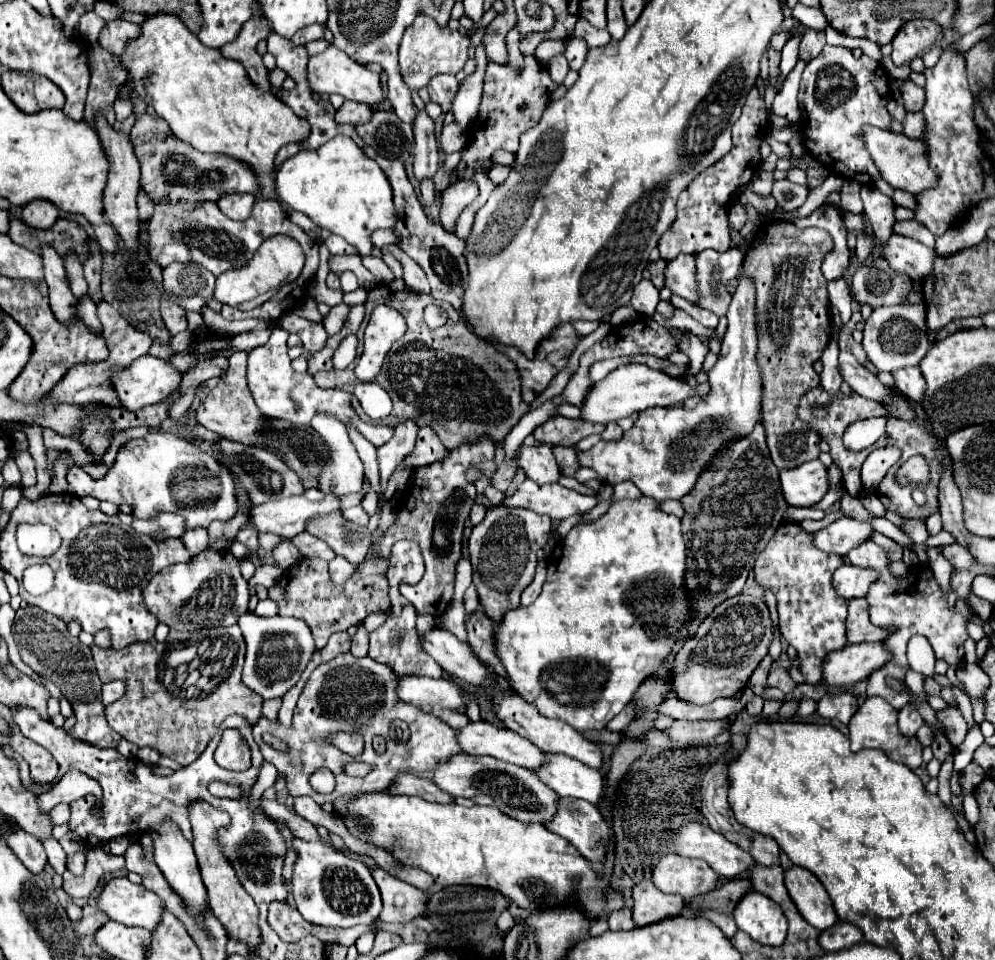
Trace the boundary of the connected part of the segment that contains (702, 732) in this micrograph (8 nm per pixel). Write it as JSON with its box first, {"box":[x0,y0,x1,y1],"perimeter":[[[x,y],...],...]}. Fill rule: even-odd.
{"box":[667,717,731,745],"perimeter":[[[727,717],[713,721],[675,721],[667,733],[681,745],[697,745],[721,735],[725,729],[731,729],[731,721]]]}

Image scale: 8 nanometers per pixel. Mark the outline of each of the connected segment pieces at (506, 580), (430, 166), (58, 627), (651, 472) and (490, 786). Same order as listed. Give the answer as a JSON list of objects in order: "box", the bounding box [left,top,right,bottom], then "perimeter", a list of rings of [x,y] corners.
[{"box":[469,505,551,621],"perimeter":[[[497,505],[487,509],[485,519],[473,527],[473,533],[469,537],[469,555],[473,565],[473,585],[479,591],[479,601],[487,617],[493,621],[501,621],[503,613],[509,609],[519,607],[519,595],[523,589],[533,581],[535,567],[537,567],[537,551],[551,539],[551,519],[547,515],[539,515],[529,509],[521,507],[505,507]]]},{"box":[413,113,439,181],"perimeter":[[[417,113],[413,119],[413,133],[415,133],[415,163],[413,173],[421,181],[423,177],[433,177],[439,169],[439,149],[433,133],[433,121],[425,113]]]},{"box":[11,609,121,747],"perimeter":[[[19,609],[13,621],[11,635],[19,647],[23,663],[31,665],[43,679],[55,683],[63,695],[71,701],[75,711],[75,725],[71,729],[73,737],[87,741],[95,747],[117,747],[121,737],[107,725],[105,705],[101,703],[101,679],[95,673],[95,661],[91,661],[91,649],[85,647],[77,637],[71,637],[67,631],[67,623],[59,621],[59,617],[51,617],[49,613],[37,609]]]},{"box":[577,273,761,501],"perimeter":[[[745,273],[739,277],[737,289],[733,293],[733,301],[727,311],[727,333],[721,341],[721,355],[715,363],[715,367],[709,371],[709,381],[713,381],[713,389],[709,397],[705,397],[693,411],[685,411],[679,407],[651,407],[641,411],[635,425],[623,433],[619,441],[599,441],[595,447],[587,451],[577,449],[579,463],[583,467],[593,469],[603,483],[617,485],[621,481],[631,481],[639,487],[639,491],[647,497],[653,497],[655,501],[665,499],[681,499],[687,495],[699,473],[703,471],[709,457],[713,457],[719,451],[719,445],[735,435],[747,435],[753,425],[761,417],[761,371],[757,365],[757,329],[755,329],[755,283]]]},{"box":[433,753,557,823],"perimeter":[[[457,753],[443,763],[437,763],[433,769],[433,783],[449,793],[451,797],[467,797],[475,805],[491,805],[501,809],[505,815],[527,821],[527,823],[545,823],[555,815],[557,795],[543,785],[537,775],[525,767],[503,763],[495,757],[475,757],[467,753]]]}]

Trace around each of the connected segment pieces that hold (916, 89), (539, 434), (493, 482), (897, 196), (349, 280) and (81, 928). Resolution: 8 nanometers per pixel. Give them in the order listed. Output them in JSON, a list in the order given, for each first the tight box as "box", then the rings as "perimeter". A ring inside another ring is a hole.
[{"box":[891,79,925,111],"perimeter":[[[891,79],[891,89],[901,93],[907,111],[919,111],[923,107],[925,91],[919,85],[915,85],[911,79]]]},{"box":[533,415,605,447],"perimeter":[[[553,415],[543,425],[539,425],[539,429],[533,431],[533,437],[547,445],[575,447],[583,437],[601,433],[603,429],[605,429],[605,425],[595,425],[595,423],[587,423],[583,419],[567,419],[561,415]]]},{"box":[489,446,519,491],"perimeter":[[[499,446],[495,450],[494,462],[498,467],[495,475],[491,477],[489,485],[495,487],[497,491],[505,491],[505,489],[509,489],[519,465],[515,463],[515,457],[511,459],[511,463],[503,463],[503,450]]]},{"box":[893,189,915,209],"perimeter":[[[901,189],[893,193],[893,203],[895,205],[901,205],[901,207],[907,207],[907,209],[915,209],[915,197],[911,193],[903,193]]]},{"box":[339,271,359,293],"perimeter":[[[343,271],[343,273],[339,275],[339,279],[341,279],[341,289],[343,289],[345,293],[349,293],[349,291],[355,291],[355,289],[359,287],[359,283],[357,283],[357,277],[355,277],[351,271]]]},{"box":[73,899,107,937],"perimeter":[[[89,899],[85,905],[83,905],[83,917],[79,921],[73,923],[73,929],[75,929],[75,935],[77,937],[85,937],[85,935],[93,935],[107,919],[107,915],[103,915],[101,911],[97,911],[95,907],[95,899]]]}]

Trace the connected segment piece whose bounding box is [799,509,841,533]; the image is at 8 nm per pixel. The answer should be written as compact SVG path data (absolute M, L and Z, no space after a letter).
M837 509L837 511L831 511L831 513L827 513L827 515L825 515L825 517L823 517L823 519L821 520L815 521L811 519L804 519L799 524L803 530L812 533L824 529L825 527L833 523L835 519L839 519L839 517L841 517L841 509Z

